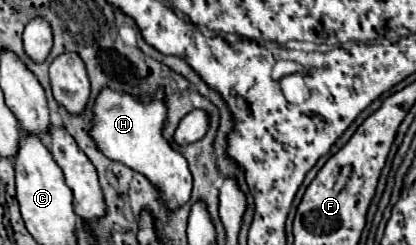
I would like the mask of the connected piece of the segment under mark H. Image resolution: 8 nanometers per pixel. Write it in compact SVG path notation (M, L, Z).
M103 87L93 103L93 125L89 137L105 157L145 175L155 187L159 187L165 205L169 209L177 209L191 197L191 173L187 159L163 137L165 121L165 87L157 87L157 91L151 95L151 101L143 101L125 91Z

